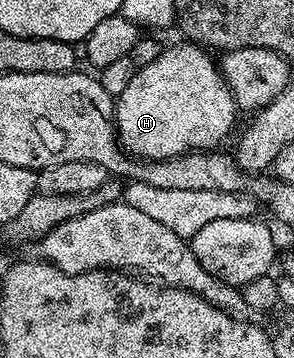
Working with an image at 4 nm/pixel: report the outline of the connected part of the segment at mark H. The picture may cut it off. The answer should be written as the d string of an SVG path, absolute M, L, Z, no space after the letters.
M195 43L183 44L161 48L158 59L137 69L126 91L115 98L116 136L126 153L141 160L165 161L171 157L181 157L183 153L211 150L219 146L216 144L231 131L238 116L232 92L228 90L213 54Z

